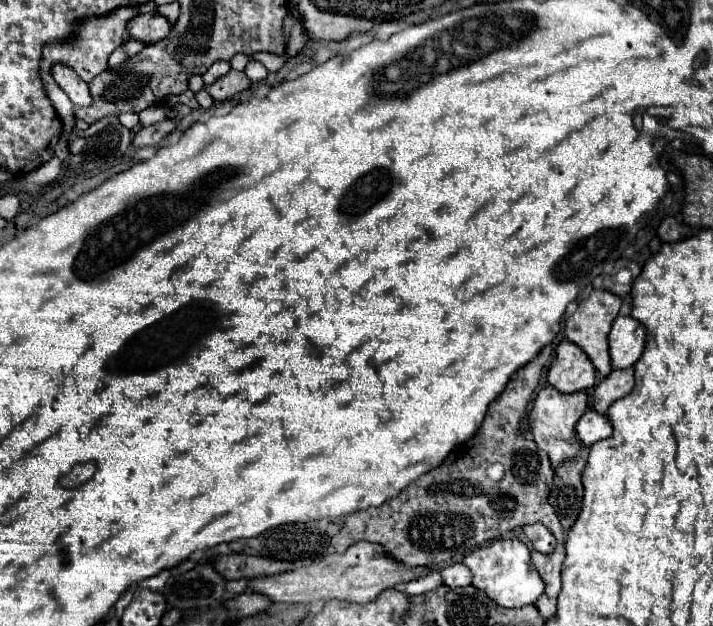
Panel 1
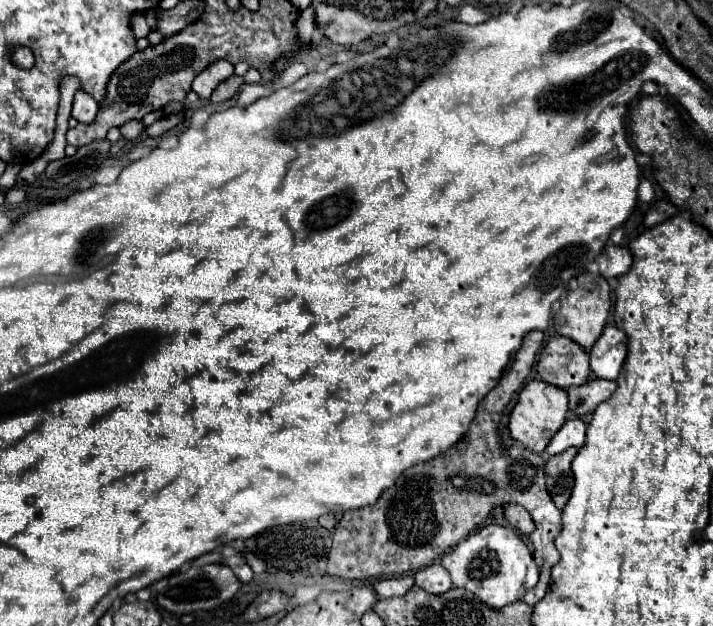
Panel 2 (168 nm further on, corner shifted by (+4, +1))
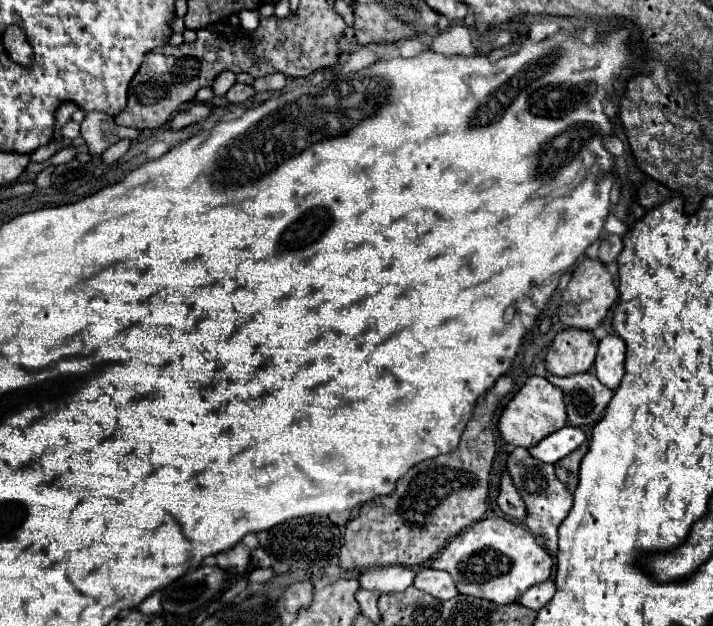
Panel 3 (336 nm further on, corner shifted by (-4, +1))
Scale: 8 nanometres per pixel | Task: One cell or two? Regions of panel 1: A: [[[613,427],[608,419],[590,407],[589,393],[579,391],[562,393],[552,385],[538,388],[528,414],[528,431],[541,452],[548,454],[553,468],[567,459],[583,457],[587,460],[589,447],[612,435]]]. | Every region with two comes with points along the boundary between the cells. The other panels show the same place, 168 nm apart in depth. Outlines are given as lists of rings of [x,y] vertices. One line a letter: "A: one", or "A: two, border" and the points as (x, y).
A: two, border (590, 407), (577, 420), (574, 427), (575, 436), (578, 441), (588, 448)

